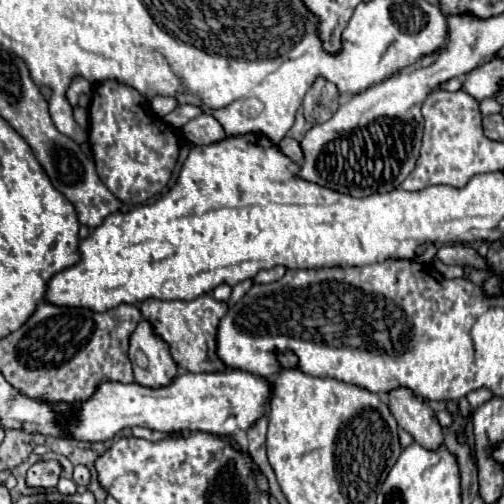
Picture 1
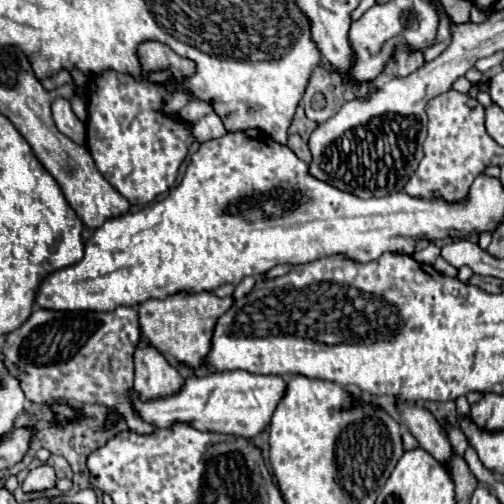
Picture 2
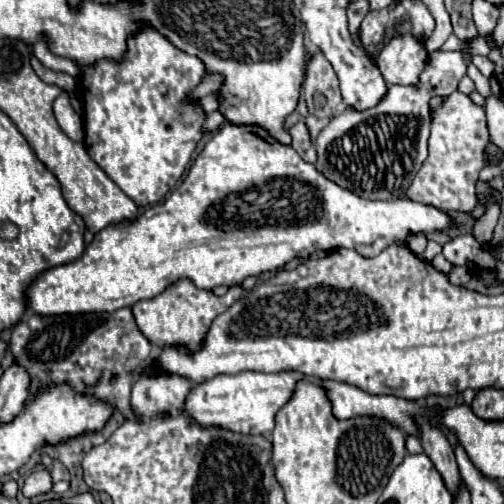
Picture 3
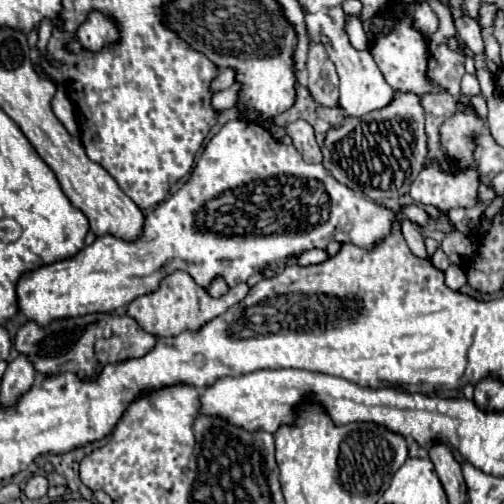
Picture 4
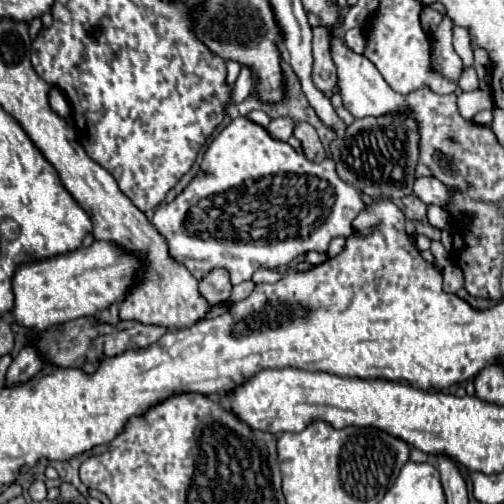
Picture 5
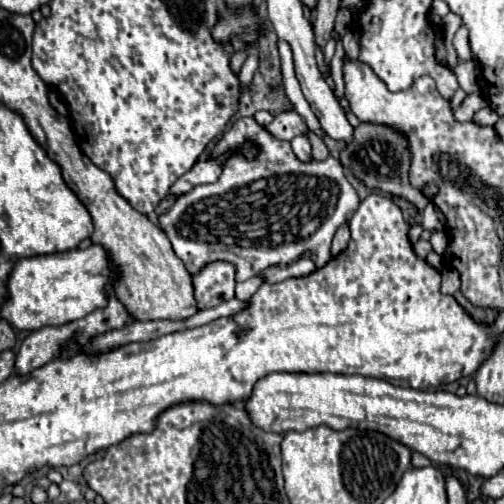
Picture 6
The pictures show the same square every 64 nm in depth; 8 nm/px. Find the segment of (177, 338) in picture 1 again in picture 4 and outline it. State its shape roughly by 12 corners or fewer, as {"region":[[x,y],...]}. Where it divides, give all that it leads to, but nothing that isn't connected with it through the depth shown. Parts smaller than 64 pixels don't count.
{"region":[[176,270],[120,314],[146,332],[196,330],[244,300],[238,284],[212,298]]}

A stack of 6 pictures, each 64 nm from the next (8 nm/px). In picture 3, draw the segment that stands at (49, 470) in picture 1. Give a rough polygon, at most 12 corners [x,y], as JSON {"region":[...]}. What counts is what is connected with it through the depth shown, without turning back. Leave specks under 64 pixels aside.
{"region":[[48,470],[32,472],[22,486],[26,498],[50,492]]}

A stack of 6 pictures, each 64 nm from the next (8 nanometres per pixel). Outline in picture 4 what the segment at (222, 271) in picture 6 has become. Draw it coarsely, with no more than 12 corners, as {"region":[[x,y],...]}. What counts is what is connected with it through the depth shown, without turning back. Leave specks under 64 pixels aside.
{"region":[[220,276],[206,288],[212,298],[220,298],[230,290]]}

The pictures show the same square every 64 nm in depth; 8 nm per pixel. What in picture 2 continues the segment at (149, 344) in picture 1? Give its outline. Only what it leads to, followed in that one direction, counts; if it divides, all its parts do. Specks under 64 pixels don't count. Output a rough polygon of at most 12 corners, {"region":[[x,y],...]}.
{"region":[[156,348],[134,352],[134,392],[174,396],[184,378]]}

